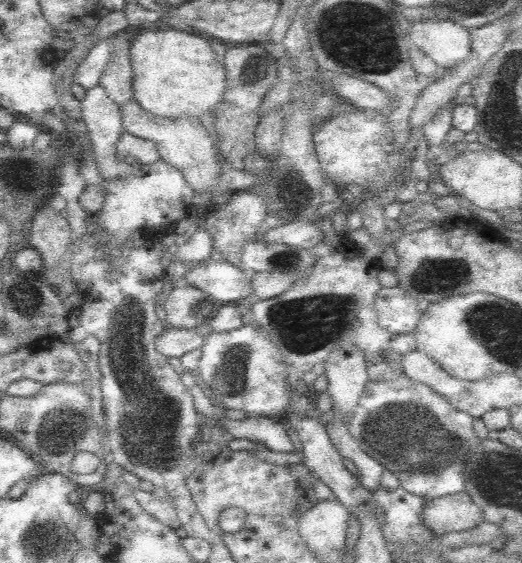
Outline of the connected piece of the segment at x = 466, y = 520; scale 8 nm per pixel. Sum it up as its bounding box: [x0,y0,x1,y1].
[422,490,484,537]

